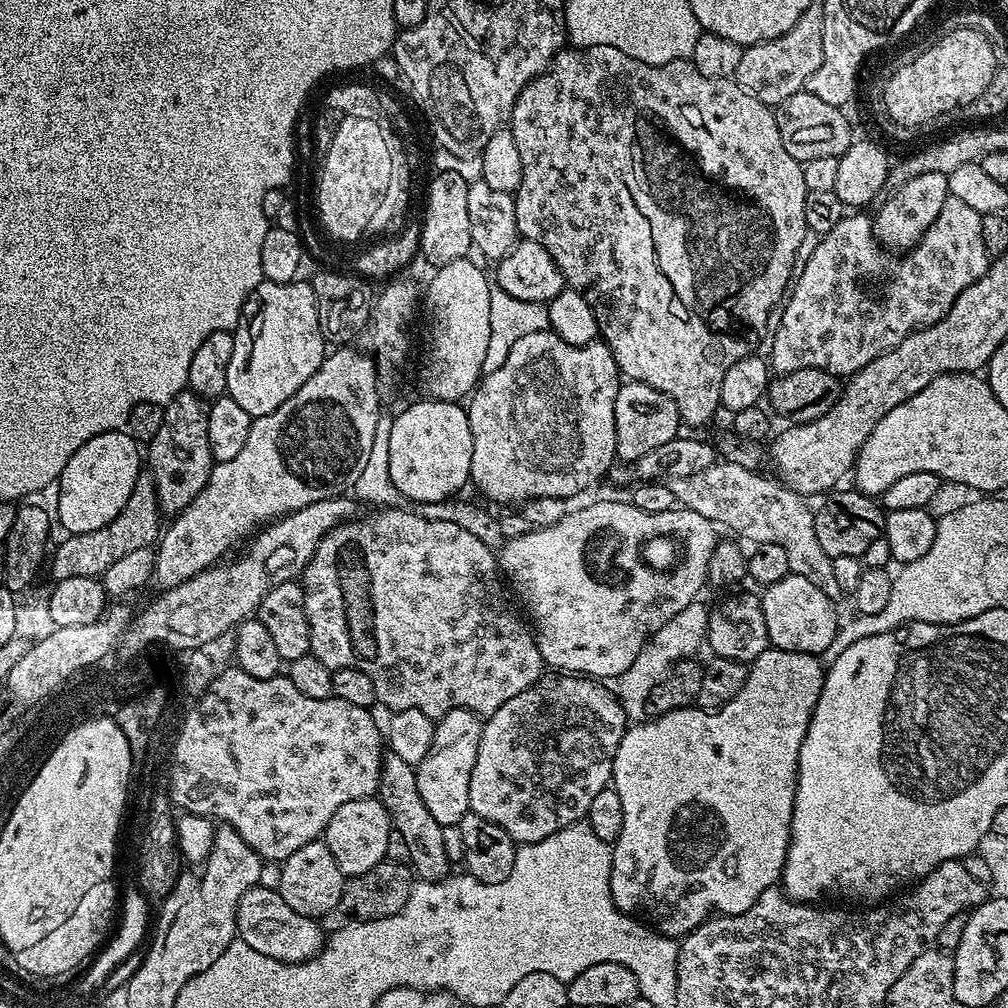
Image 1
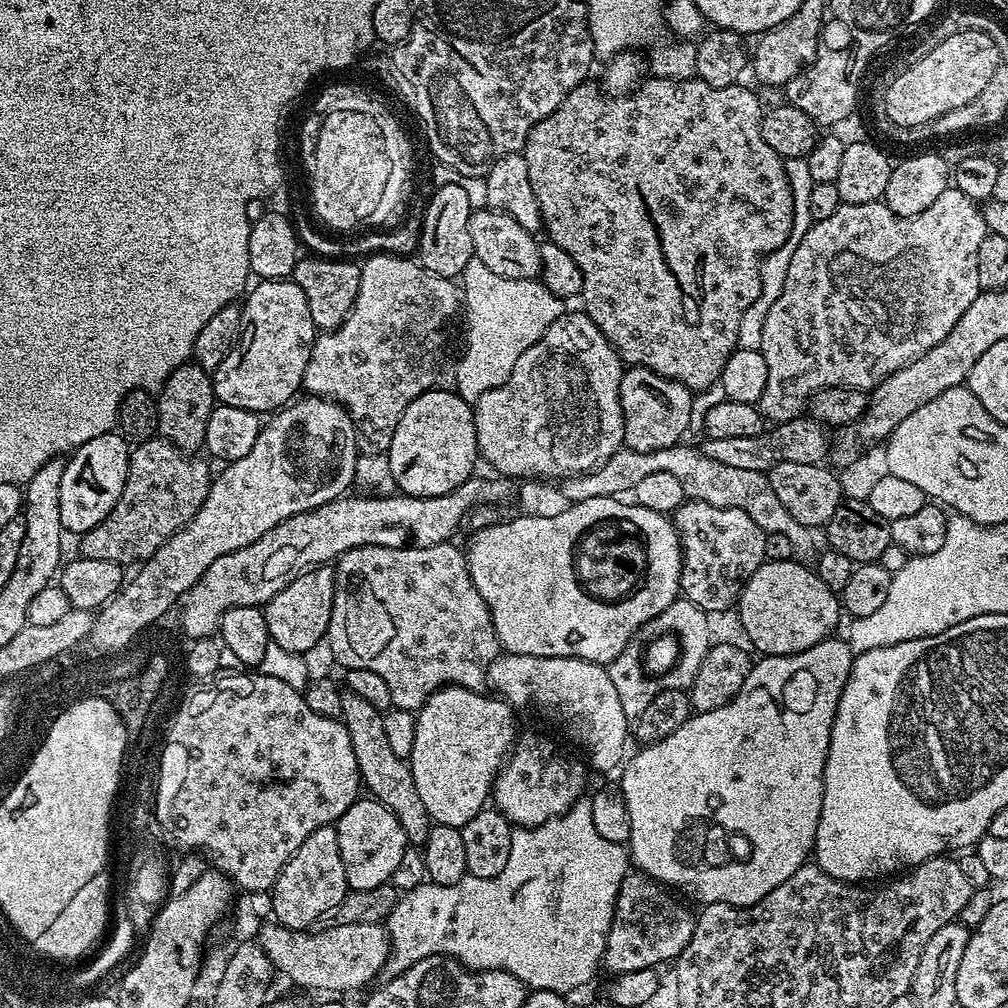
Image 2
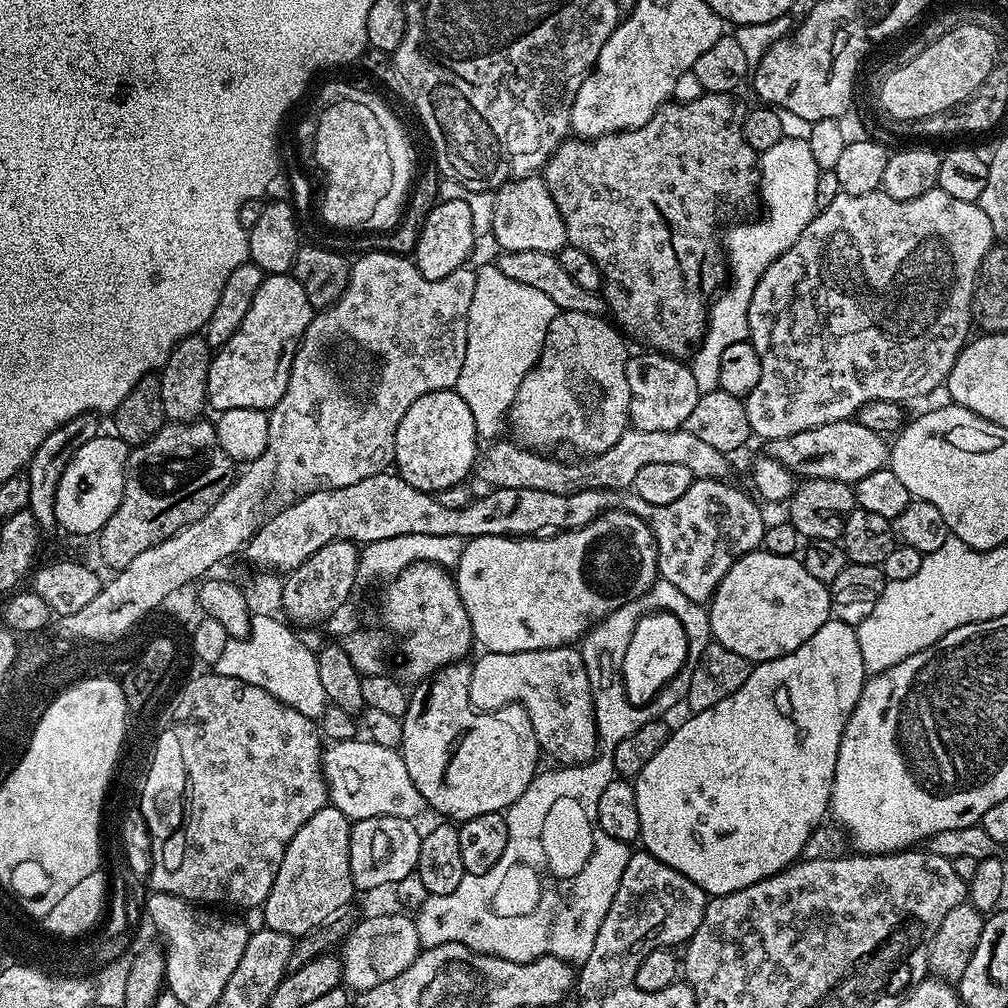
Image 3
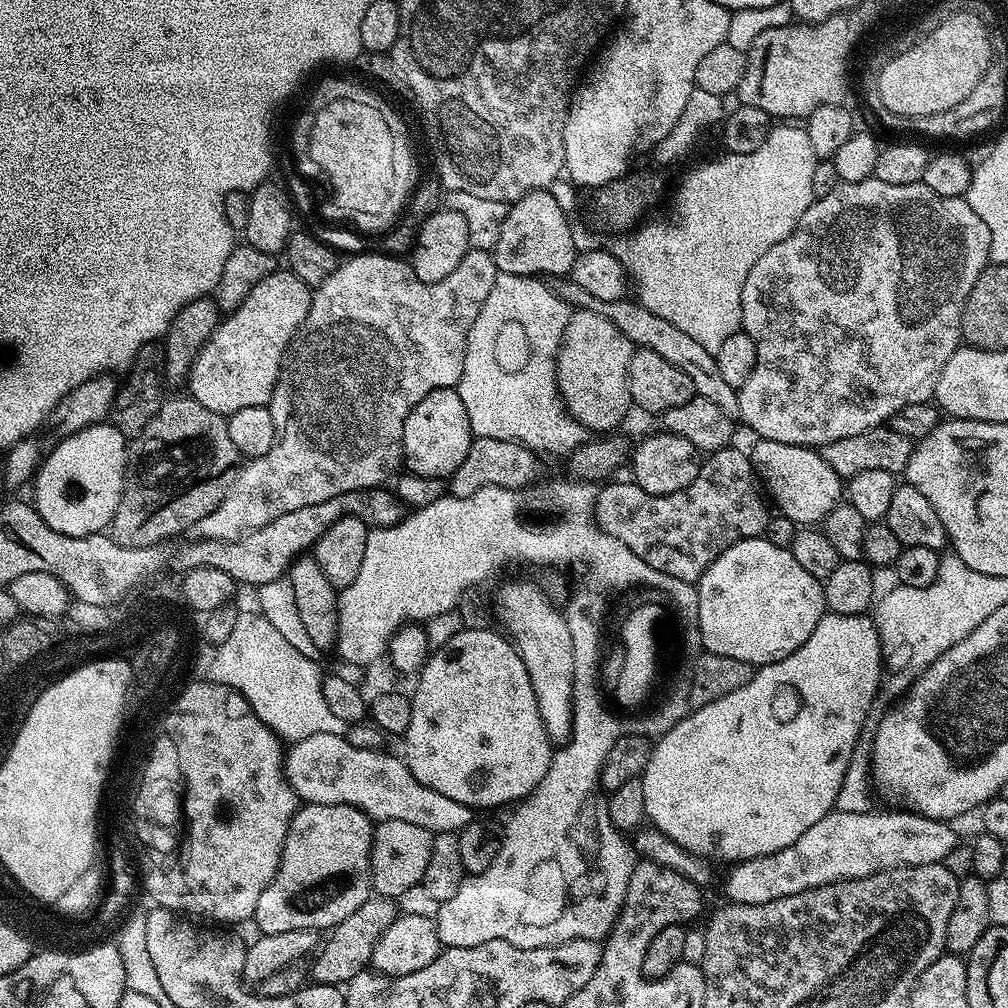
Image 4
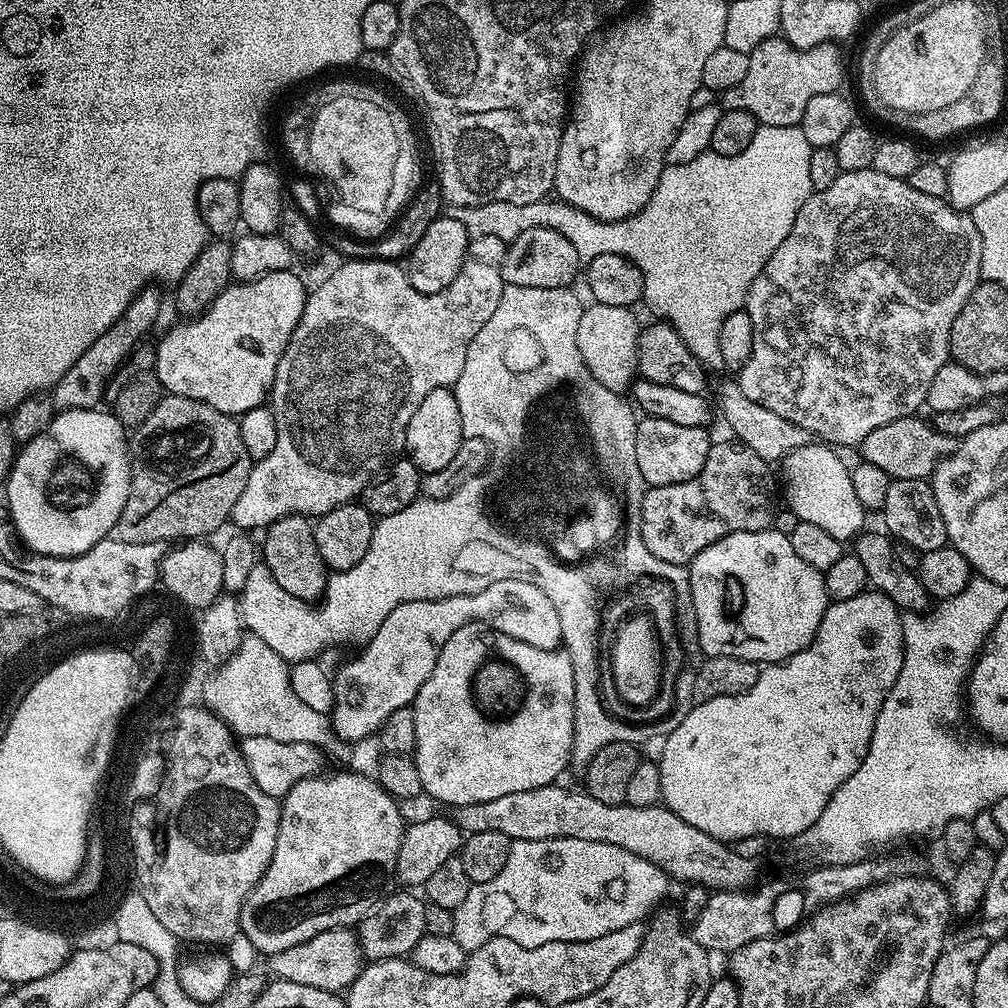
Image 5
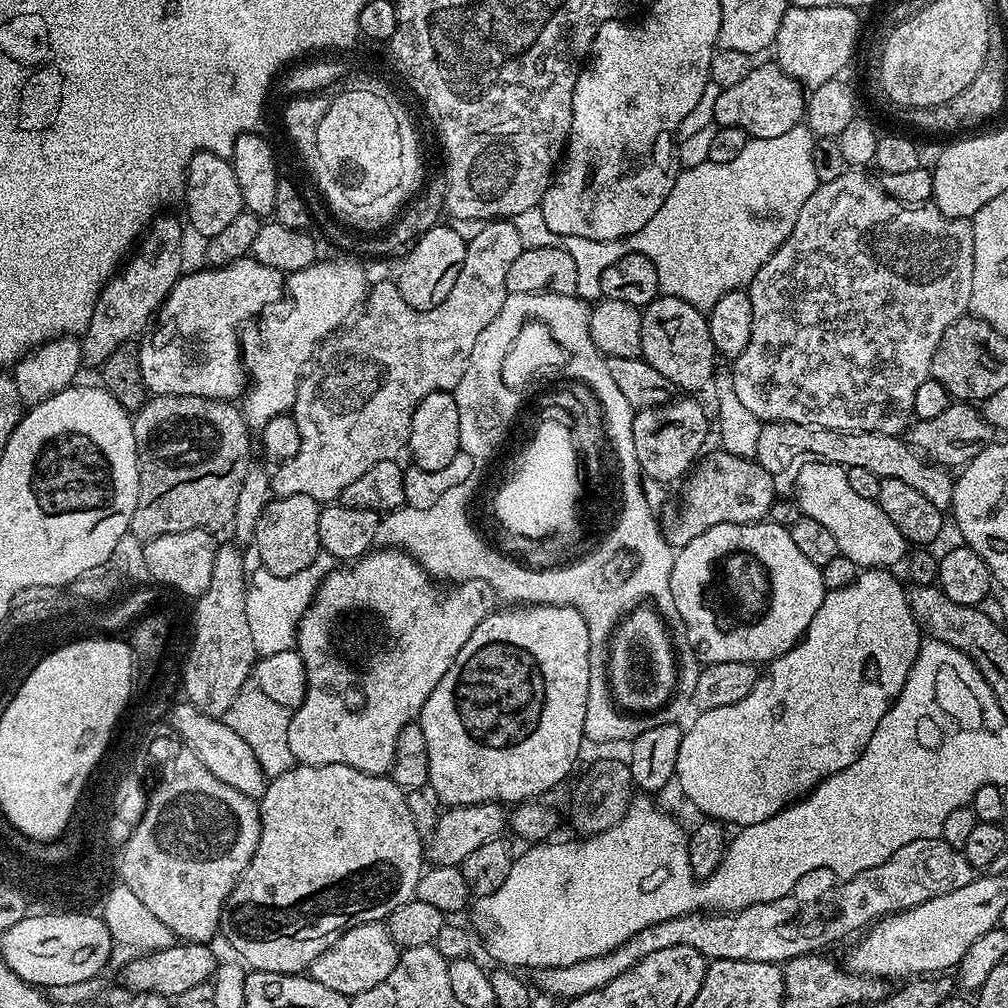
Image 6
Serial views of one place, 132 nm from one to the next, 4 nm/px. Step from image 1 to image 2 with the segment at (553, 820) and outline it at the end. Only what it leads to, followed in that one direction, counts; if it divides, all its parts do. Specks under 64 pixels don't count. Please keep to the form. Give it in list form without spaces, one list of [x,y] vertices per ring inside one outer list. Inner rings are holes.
[[[528,732],[517,739],[508,753],[496,776],[496,783],[492,786],[491,799],[499,812],[513,825],[536,828],[542,822],[548,822],[571,810],[572,805],[584,795],[583,766],[563,756],[559,746],[550,737]]]

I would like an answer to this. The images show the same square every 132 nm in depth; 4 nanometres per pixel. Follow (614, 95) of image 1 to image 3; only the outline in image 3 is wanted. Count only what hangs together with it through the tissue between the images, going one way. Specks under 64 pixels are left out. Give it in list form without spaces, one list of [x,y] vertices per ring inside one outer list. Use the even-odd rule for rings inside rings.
[[[709,92],[693,100],[665,104],[641,128],[611,132],[597,140],[569,138],[556,147],[542,169],[550,198],[554,198],[554,206],[558,206],[558,214],[566,222],[568,244],[586,250],[598,266],[607,311],[616,315],[615,323],[629,337],[645,340],[649,349],[666,356],[687,357],[703,340],[708,329],[710,301],[726,280],[726,256],[718,232],[716,236],[720,211],[724,204],[740,204],[751,196],[753,199],[758,192],[758,153],[742,134],[742,108],[736,105],[736,98],[726,92]],[[630,204],[652,204],[666,216],[670,224],[666,232],[668,244],[688,298],[682,304],[688,312],[686,316],[666,316],[666,322],[660,324],[654,318],[650,320],[648,300],[642,300],[642,288],[634,288],[634,270],[630,270]]]

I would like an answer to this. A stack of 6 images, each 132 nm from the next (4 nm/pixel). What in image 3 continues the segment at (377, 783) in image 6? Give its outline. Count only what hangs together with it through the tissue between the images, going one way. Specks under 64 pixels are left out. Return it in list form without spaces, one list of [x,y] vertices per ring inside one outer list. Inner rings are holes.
[[[320,808],[290,838],[278,866],[274,886],[263,905],[267,928],[297,938],[325,921],[334,910],[352,904],[354,889],[350,874],[350,830],[353,821],[342,810]]]

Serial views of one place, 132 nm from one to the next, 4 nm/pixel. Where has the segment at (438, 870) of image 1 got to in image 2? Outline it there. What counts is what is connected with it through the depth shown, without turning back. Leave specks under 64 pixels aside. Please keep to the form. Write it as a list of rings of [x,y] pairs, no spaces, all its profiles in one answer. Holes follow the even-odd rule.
[[[341,691],[341,714],[339,719],[344,721],[350,734],[350,742],[354,745],[354,754],[358,758],[358,770],[365,789],[368,788],[373,797],[388,807],[398,818],[402,830],[408,835],[408,843],[412,846],[422,846],[427,842],[430,821],[426,814],[426,806],[422,806],[422,798],[418,795],[418,786],[414,786],[412,765],[408,760],[398,758],[394,754],[390,742],[386,739],[384,713],[379,712],[370,702],[358,698],[358,694]]]

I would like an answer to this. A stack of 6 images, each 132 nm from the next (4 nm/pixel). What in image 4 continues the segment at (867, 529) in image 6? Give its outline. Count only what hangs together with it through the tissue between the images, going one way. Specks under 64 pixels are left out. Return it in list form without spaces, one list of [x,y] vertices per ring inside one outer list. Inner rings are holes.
[[[757,439],[756,445],[750,448],[752,468],[756,472],[757,481],[762,485],[767,499],[774,505],[779,515],[790,518],[798,526],[816,526],[834,510],[842,500],[842,478],[830,466],[830,462],[824,460],[823,455],[815,448],[808,448],[804,444],[787,444],[786,442],[770,442]]]

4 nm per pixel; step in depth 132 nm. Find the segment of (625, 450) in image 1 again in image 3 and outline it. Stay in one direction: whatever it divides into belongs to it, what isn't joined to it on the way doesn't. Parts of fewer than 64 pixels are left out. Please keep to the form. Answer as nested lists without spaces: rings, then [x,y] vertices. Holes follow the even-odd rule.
[[[643,350],[629,355],[626,362],[626,382],[630,386],[630,410],[628,418],[632,428],[638,430],[674,430],[683,428],[686,418],[698,398],[698,382],[694,382],[691,367],[683,359],[666,356],[663,352]]]

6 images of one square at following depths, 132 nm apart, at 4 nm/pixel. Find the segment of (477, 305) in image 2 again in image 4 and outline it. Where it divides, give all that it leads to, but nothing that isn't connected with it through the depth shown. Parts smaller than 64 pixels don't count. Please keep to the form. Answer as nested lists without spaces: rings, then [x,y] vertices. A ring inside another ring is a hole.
[[[505,272],[496,275],[490,295],[486,302],[482,302],[482,310],[478,310],[474,326],[470,326],[458,391],[470,418],[473,437],[515,440],[531,452],[567,458],[589,439],[590,433],[568,415],[556,388],[556,359],[570,306],[555,290],[544,284],[547,283],[535,276]],[[512,302],[522,306],[528,304],[528,314],[538,314],[542,322],[538,326],[542,326],[540,330],[544,330],[546,336],[536,336],[532,320],[526,320],[524,316],[506,320],[504,312]],[[518,334],[522,338],[525,360],[517,368],[507,368],[504,365],[505,351],[510,337]]]

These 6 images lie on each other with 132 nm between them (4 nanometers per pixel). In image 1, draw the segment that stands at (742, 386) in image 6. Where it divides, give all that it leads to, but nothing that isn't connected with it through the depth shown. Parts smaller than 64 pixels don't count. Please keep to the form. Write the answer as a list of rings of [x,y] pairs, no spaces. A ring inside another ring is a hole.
[[[948,195],[946,202],[942,202],[942,210],[938,214],[938,218],[934,218],[934,226],[930,226],[930,230],[926,230],[926,234],[917,242],[916,247],[911,249],[907,254],[893,254],[891,251],[886,250],[884,245],[876,239],[876,231],[873,228],[873,217],[871,215],[864,215],[868,214],[844,215],[842,222],[838,222],[838,226],[834,226],[834,230],[823,233],[817,239],[820,241],[813,246],[812,253],[808,256],[808,261],[805,264],[803,261],[802,267],[799,269],[794,283],[791,285],[790,295],[783,305],[783,308],[785,307],[784,313],[782,313],[783,308],[779,313],[779,316],[781,315],[780,325],[777,326],[776,333],[774,333],[775,328],[771,333],[771,336],[773,336],[770,368],[773,373],[783,374],[785,372],[793,372],[794,370],[813,368],[814,370],[826,370],[830,374],[841,378],[853,376],[855,372],[865,368],[874,358],[878,358],[892,348],[899,346],[911,332],[915,332],[918,328],[928,328],[934,322],[946,318],[946,314],[950,310],[950,306],[954,306],[958,294],[962,294],[962,290],[966,290],[966,286],[978,282],[978,278],[982,278],[982,274],[986,274],[990,257],[986,250],[986,242],[982,242],[981,213],[970,210],[970,206],[966,206],[966,202],[961,202],[959,198]]]

